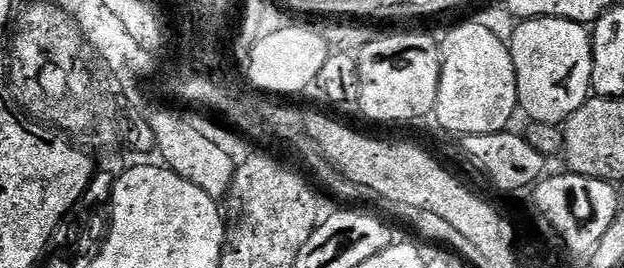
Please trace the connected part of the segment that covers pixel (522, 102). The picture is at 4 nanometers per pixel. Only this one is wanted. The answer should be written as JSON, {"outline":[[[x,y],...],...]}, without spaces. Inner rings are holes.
{"outline":[[[534,17],[532,21],[519,21],[509,36],[509,48],[513,67],[517,75],[519,109],[532,122],[545,125],[562,126],[592,96],[593,79],[593,37],[588,26],[578,25],[576,21],[566,21],[560,17]]]}

